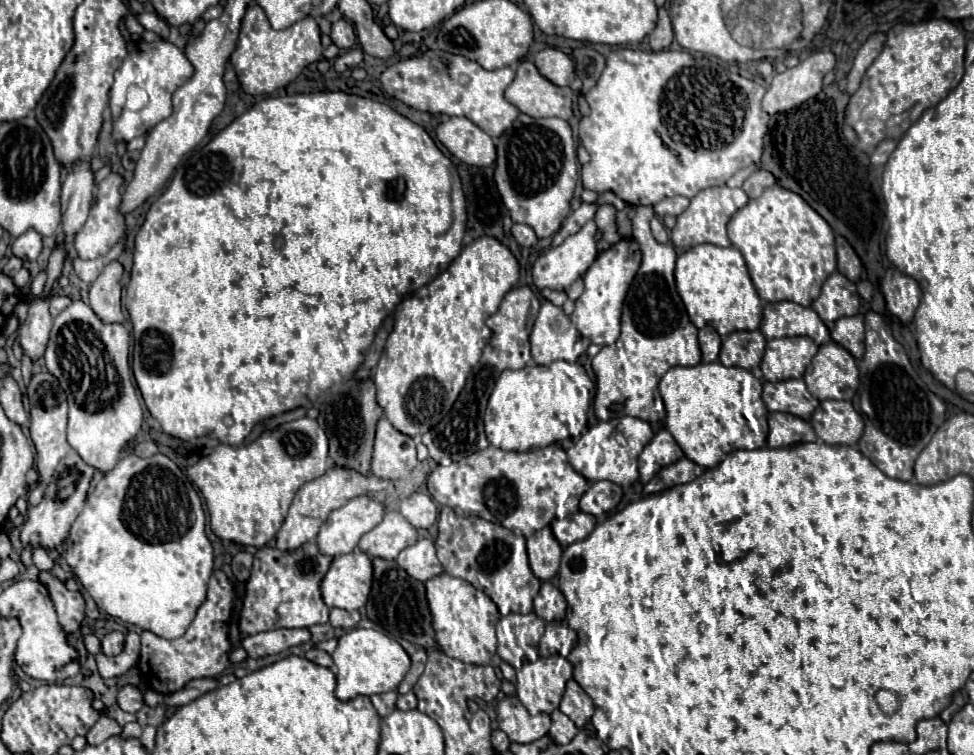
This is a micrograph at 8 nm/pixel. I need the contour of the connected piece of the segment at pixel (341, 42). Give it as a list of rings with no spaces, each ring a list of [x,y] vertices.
[[[340,18],[340,20],[336,20],[336,22],[332,24],[330,38],[332,38],[332,42],[334,42],[338,48],[342,48],[342,50],[348,50],[348,48],[352,48],[352,46],[356,44],[354,28],[352,28],[352,24],[346,22],[344,18]]]

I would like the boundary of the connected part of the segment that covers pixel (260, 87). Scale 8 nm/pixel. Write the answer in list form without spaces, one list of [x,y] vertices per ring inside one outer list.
[[[250,4],[240,26],[238,44],[236,50],[230,56],[230,62],[236,70],[236,78],[240,82],[240,88],[246,94],[272,94],[278,88],[284,88],[292,80],[298,78],[298,74],[312,62],[322,58],[322,44],[320,44],[320,30],[314,18],[304,18],[290,28],[274,30],[270,22],[266,20],[264,10],[258,4]]]

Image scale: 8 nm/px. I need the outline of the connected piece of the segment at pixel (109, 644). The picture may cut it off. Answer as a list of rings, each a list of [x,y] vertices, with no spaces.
[[[110,632],[102,640],[102,652],[106,656],[116,656],[124,648],[124,634],[122,632]]]

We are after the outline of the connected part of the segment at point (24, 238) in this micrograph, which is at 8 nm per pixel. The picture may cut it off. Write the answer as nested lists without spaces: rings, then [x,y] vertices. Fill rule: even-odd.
[[[28,230],[12,242],[14,256],[22,260],[36,260],[42,252],[42,236],[36,230]]]

